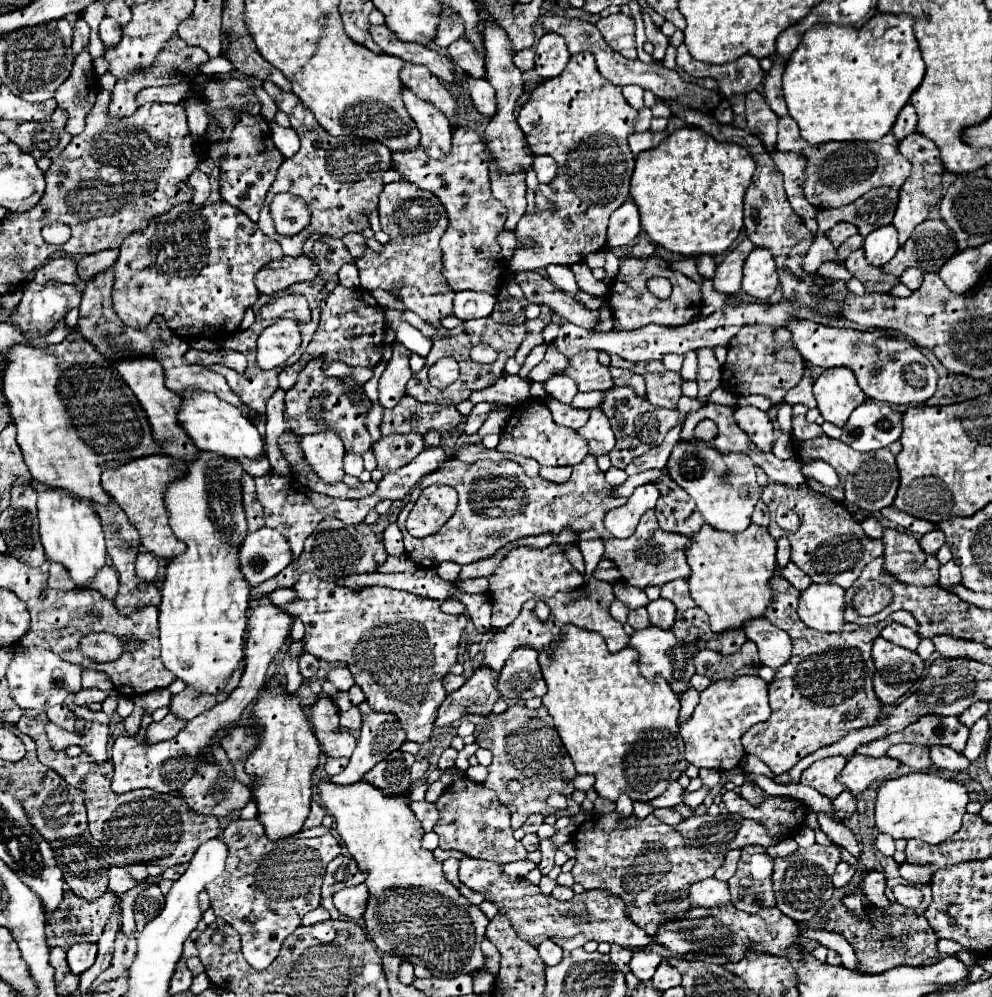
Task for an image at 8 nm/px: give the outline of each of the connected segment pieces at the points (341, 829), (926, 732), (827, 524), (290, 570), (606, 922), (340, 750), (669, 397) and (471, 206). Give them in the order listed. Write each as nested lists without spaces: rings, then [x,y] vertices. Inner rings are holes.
[[[329,778],[319,780],[317,784],[321,804],[325,806],[327,814],[335,818],[335,828],[347,846],[349,854],[361,864],[361,870],[367,870],[365,886],[369,888],[369,900],[363,914],[365,928],[369,938],[375,946],[385,952],[399,956],[411,964],[425,966],[431,970],[433,976],[449,978],[459,972],[475,972],[483,968],[483,952],[481,940],[485,936],[485,928],[489,924],[487,916],[481,912],[479,906],[471,904],[443,874],[441,862],[433,858],[431,850],[423,850],[421,838],[425,834],[421,822],[417,822],[415,814],[409,810],[409,790],[401,794],[385,794],[381,788],[371,786],[365,780],[355,784],[335,784]]]
[[[927,714],[921,716],[917,722],[909,724],[903,732],[891,734],[885,740],[875,740],[871,744],[865,744],[857,748],[857,754],[867,754],[867,756],[881,756],[887,752],[889,746],[897,742],[907,742],[907,744],[921,744],[921,746],[951,746],[957,752],[963,752],[965,742],[969,738],[969,728],[959,722],[957,716],[937,716],[937,714]]]
[[[767,484],[763,488],[761,500],[769,506],[771,510],[771,526],[769,526],[769,534],[779,538],[785,536],[791,542],[791,560],[805,570],[805,574],[809,574],[809,578],[815,584],[837,584],[841,588],[851,588],[855,584],[855,580],[859,578],[861,570],[877,556],[883,554],[883,542],[877,538],[869,538],[859,522],[851,516],[851,512],[835,500],[829,500],[817,492],[813,492],[811,488],[801,488],[801,490],[793,490],[789,486],[781,486],[781,484]],[[779,504],[785,504],[787,508],[791,508],[799,518],[801,518],[801,526],[797,532],[785,532],[775,524],[775,510]]]
[[[325,518],[317,530],[305,540],[305,550],[301,558],[297,560],[297,566],[287,566],[277,578],[271,578],[269,582],[263,582],[261,586],[251,590],[251,598],[259,598],[261,594],[271,594],[277,588],[289,588],[297,582],[297,578],[303,572],[311,572],[321,576],[323,580],[337,582],[339,578],[347,578],[351,574],[365,574],[365,572],[375,572],[387,558],[383,542],[373,534],[371,526],[367,522],[347,526],[345,522],[337,518]]]
[[[463,856],[459,860],[459,878],[465,886],[481,892],[487,900],[491,900],[499,908],[499,914],[509,918],[513,930],[533,946],[547,938],[563,950],[573,950],[589,940],[619,944],[631,950],[649,944],[649,936],[637,924],[633,924],[621,898],[609,890],[585,890],[583,894],[575,894],[569,902],[561,902],[553,896],[541,894],[539,888],[525,878],[505,876],[497,864],[471,856]]]
[[[319,696],[311,706],[311,724],[315,726],[315,736],[327,756],[349,758],[357,746],[357,738],[343,732],[339,726],[339,710],[329,696]]]
[[[611,356],[611,366],[627,368],[637,372],[647,382],[647,400],[653,406],[661,408],[677,408],[677,400],[681,398],[681,376],[677,372],[669,372],[663,368],[661,362],[625,362],[619,356]]]
[[[455,128],[453,130],[453,150],[445,162],[433,162],[425,156],[421,146],[417,150],[407,152],[393,152],[393,168],[403,174],[405,180],[417,184],[419,188],[433,192],[441,204],[447,210],[449,216],[449,228],[441,236],[441,250],[443,250],[443,276],[447,284],[459,292],[459,290],[485,290],[497,294],[501,286],[501,278],[505,276],[505,262],[501,262],[499,246],[497,246],[497,232],[505,224],[505,206],[497,198],[493,198],[489,188],[489,152],[485,150],[483,140],[469,128]]]

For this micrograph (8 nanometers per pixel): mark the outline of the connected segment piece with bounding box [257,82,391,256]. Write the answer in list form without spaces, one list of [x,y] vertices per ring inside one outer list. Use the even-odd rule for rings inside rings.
[[[263,82],[263,88],[275,100],[277,108],[289,114],[291,128],[295,128],[295,132],[301,138],[301,148],[295,156],[287,158],[281,164],[277,178],[267,194],[265,206],[261,210],[261,218],[257,222],[259,230],[263,234],[267,234],[269,238],[277,240],[281,244],[285,256],[299,256],[301,246],[311,232],[321,232],[321,234],[329,234],[335,238],[343,238],[349,232],[363,232],[365,228],[369,228],[369,214],[377,210],[379,194],[383,190],[381,172],[391,168],[391,150],[387,146],[383,146],[381,142],[373,142],[367,138],[357,138],[357,136],[333,138],[327,130],[321,130],[321,126],[317,126],[317,120],[313,118],[313,114],[309,110],[305,110],[303,106],[299,106],[299,108],[295,106],[293,94],[283,92],[281,88],[273,86],[273,82]],[[281,192],[309,196],[307,208],[311,212],[311,222],[299,234],[283,236],[283,234],[277,234],[277,230],[275,230],[275,224],[273,224],[273,218],[269,212],[269,204],[271,204],[273,196],[277,196]]]

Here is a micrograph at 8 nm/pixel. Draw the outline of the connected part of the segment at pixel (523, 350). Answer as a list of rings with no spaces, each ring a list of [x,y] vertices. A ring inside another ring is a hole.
[[[529,334],[523,342],[521,342],[521,346],[519,346],[519,350],[517,350],[517,354],[515,354],[515,360],[517,360],[517,364],[523,364],[525,362],[525,358],[527,358],[527,354],[537,346],[537,344],[543,344],[543,338],[541,338],[541,334]]]

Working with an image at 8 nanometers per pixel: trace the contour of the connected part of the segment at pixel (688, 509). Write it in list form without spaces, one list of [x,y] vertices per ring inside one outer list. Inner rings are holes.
[[[671,478],[659,480],[657,488],[661,490],[661,498],[655,506],[659,526],[677,534],[697,534],[703,526],[703,518],[687,490],[683,490],[677,482],[671,482]]]

